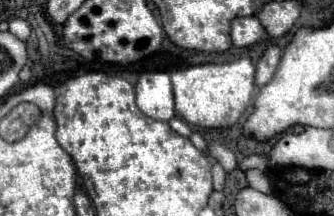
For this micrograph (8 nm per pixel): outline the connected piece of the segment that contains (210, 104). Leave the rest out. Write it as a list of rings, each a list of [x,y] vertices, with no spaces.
[[[249,57],[231,63],[196,64],[171,73],[175,111],[189,123],[201,129],[225,129],[239,121],[255,93],[255,67]]]

